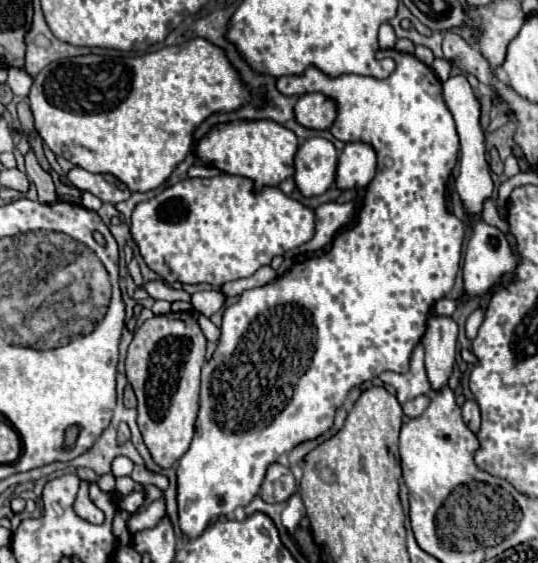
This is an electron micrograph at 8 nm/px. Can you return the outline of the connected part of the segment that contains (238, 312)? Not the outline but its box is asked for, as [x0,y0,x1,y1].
[176,50,464,538]

